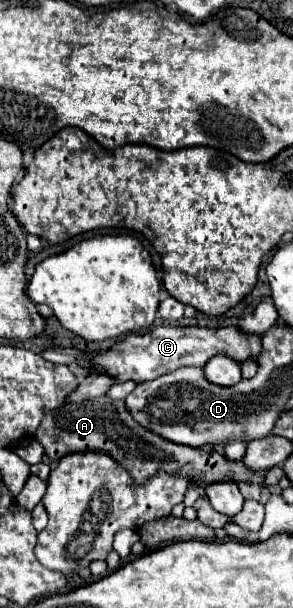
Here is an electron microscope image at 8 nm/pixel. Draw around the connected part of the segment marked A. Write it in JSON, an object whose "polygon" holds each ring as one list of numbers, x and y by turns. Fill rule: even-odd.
{"polygon":[[107,395,83,403,65,403,59,409,47,413,37,431,37,441,43,445,51,461,55,461,55,457,61,459,67,453,83,453,83,451,109,453,131,475,131,481,137,485,147,483,157,471,163,471,187,477,189,483,197,485,199,489,201,485,205,487,211,485,213,481,235,481,235,483,247,481,265,487,265,471,247,469,243,461,231,461,215,449,193,449,165,441,163,437,135,423,129,411,125,409,123,401,115,401]]}

